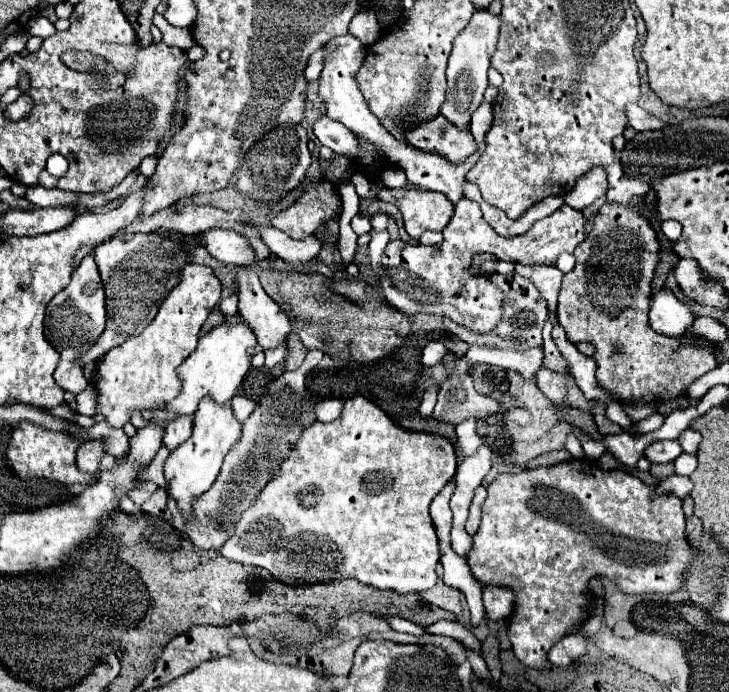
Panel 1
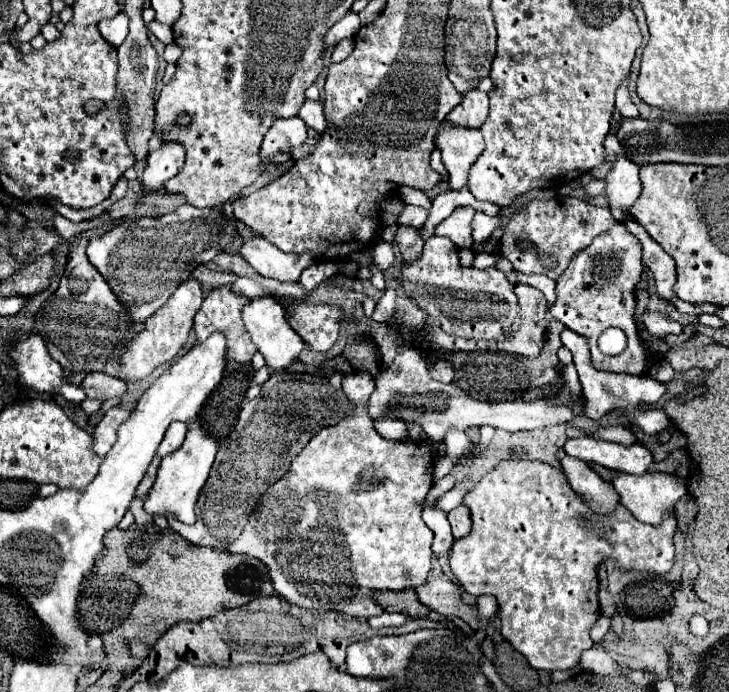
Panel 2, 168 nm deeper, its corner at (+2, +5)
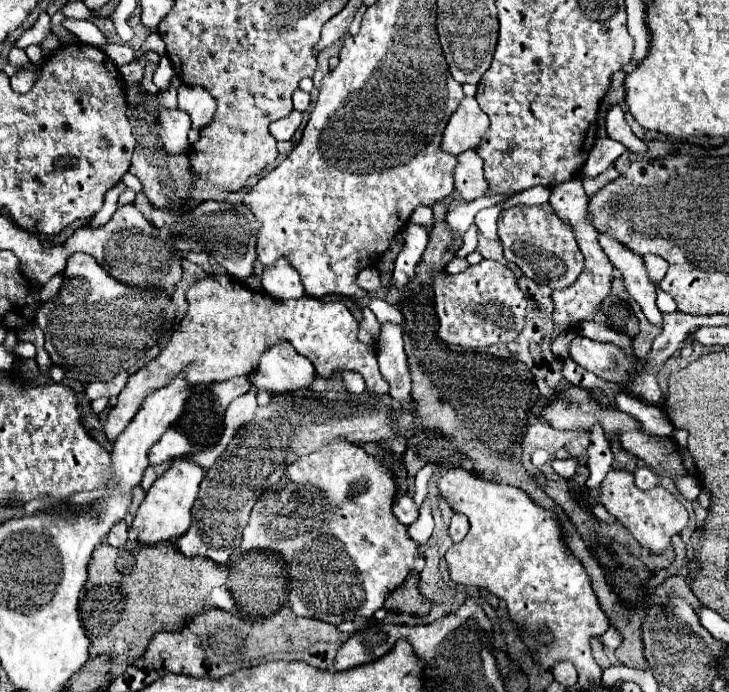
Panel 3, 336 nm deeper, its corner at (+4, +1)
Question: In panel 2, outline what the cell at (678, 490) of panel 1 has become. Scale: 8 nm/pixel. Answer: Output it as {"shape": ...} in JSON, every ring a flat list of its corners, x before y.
{"shape":[[617,472,617,476,613,478,613,486,619,494,619,502,623,506,627,506,627,510,633,516,637,516,641,522,653,524,653,526,659,526,663,522,665,514,673,514,675,502,687,494,685,486,679,484,673,474,641,474,641,476,635,476,635,474,627,474,627,472]]}

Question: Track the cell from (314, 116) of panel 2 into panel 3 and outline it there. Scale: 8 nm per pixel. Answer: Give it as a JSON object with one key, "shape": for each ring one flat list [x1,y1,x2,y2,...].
{"shape":[[297,90,297,92,293,94,293,104,295,104,295,110,299,110,299,112,307,112,307,108,309,108,309,104,311,104,311,98,309,98,307,92]]}

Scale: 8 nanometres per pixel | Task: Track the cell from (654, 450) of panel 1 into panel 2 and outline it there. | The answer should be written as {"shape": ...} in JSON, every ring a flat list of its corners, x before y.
{"shape":[[579,436,569,438,563,446,563,450,579,460,595,462,611,470,621,470,629,474,645,474,649,464,653,462,653,456,647,446,633,444,623,446,607,440,599,440,593,436]]}

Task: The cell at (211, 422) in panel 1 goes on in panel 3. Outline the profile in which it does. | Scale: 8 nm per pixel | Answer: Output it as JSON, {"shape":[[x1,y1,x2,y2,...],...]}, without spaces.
{"shape":[[175,458,169,470,159,476,151,490,147,492,145,500,141,502,135,520,133,520,133,530,137,532,137,538,147,544,155,542,165,542,165,540,175,540,181,536,181,532,187,532,191,524,191,508,197,498,197,490,201,480,205,478,205,468,195,464,189,458]]}

